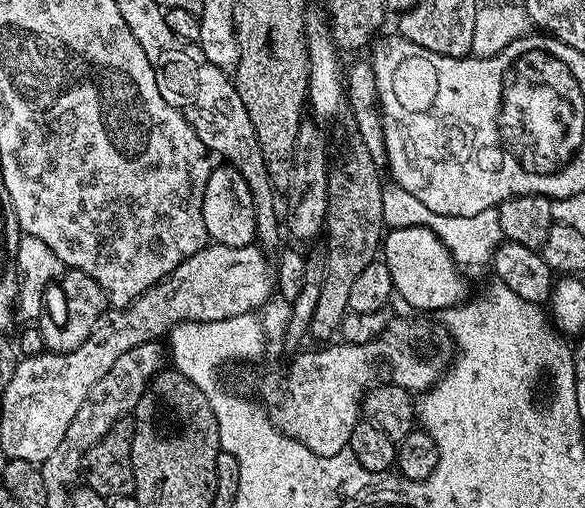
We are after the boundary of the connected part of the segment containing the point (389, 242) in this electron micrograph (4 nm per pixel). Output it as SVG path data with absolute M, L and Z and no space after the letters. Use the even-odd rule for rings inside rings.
M424 225L391 228L382 242L382 259L390 271L395 294L420 311L440 313L467 298L466 281L461 268L440 237Z

